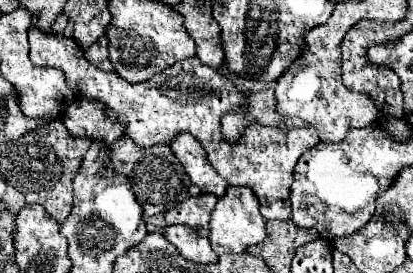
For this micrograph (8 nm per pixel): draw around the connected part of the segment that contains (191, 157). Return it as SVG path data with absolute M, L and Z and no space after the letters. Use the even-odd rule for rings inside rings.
M177 135L175 141L169 143L173 155L177 157L177 161L185 167L189 179L193 185L197 185L201 189L201 193L211 193L215 197L221 197L227 189L225 179L221 179L215 169L209 165L205 149L201 147L201 143L189 135Z

